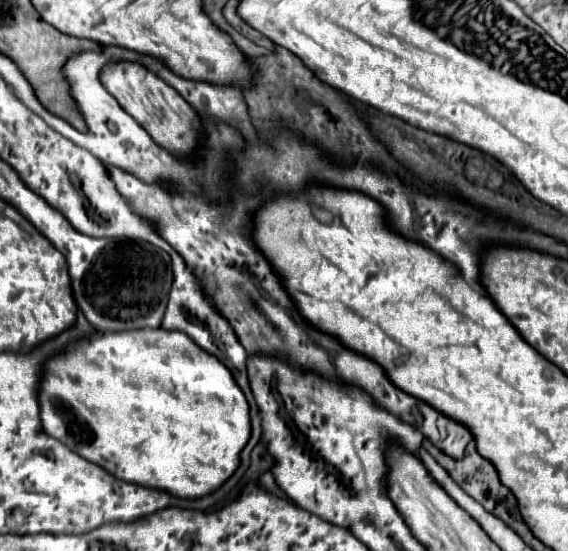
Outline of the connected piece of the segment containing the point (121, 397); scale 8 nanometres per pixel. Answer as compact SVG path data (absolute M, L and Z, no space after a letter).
M162 327L136 329L132 333L96 333L94 339L90 335L80 343L70 345L66 353L46 363L46 373L40 385L38 401L40 401L40 419L44 425L44 431L52 433L52 437L56 437L58 441L64 441L64 445L68 445L74 453L104 467L116 479L150 487L150 489L160 489L180 499L200 499L204 495L214 493L222 483L226 483L234 475L240 463L240 453L250 441L250 407L242 389L236 385L236 379L232 377L232 373L228 373L228 367L222 361L216 361L216 357L212 357L210 353L204 353L204 349L200 349L186 333L164 331Z

